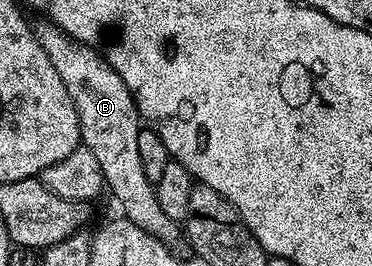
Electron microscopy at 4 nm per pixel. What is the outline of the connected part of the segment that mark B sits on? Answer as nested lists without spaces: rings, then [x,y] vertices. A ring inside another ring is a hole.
[[[52,22],[44,23],[36,25],[37,40],[58,71],[59,78],[63,78],[63,86],[67,86],[71,102],[75,102],[81,127],[81,144],[91,150],[95,158],[99,158],[106,189],[110,193],[113,191],[114,198],[121,203],[125,211],[122,212],[124,219],[135,222],[152,236],[158,236],[164,244],[176,245],[176,240],[182,239],[183,232],[178,221],[163,214],[154,181],[149,180],[145,173],[143,121],[131,90],[127,90],[127,82],[123,82],[120,74],[106,62],[98,49],[72,39]]]

